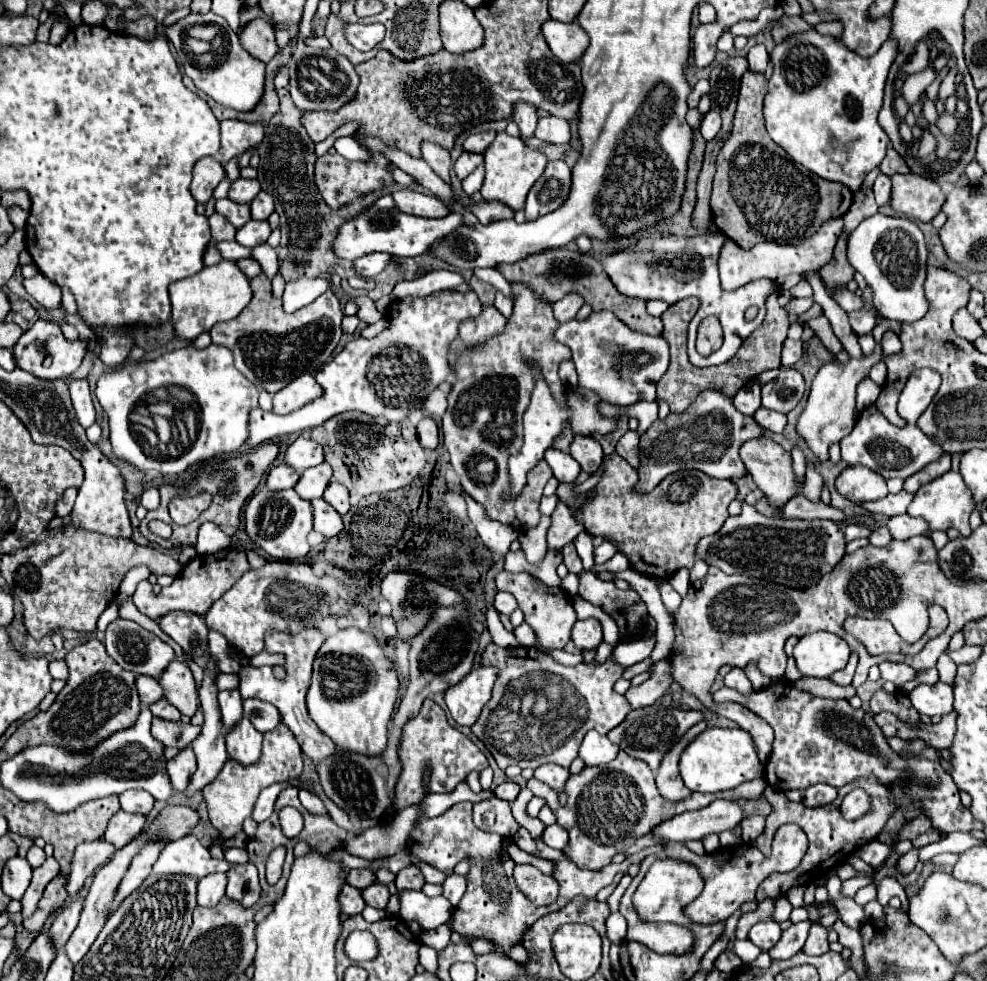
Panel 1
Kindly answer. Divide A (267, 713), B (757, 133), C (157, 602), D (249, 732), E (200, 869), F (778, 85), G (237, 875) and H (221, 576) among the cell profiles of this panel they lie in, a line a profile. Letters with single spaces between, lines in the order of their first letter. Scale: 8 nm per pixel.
A
B
C H
D
E
F
G

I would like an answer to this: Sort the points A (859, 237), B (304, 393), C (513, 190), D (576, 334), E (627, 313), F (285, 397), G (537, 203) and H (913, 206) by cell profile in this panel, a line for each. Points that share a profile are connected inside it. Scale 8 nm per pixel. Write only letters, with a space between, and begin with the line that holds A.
A
B F
C
D
E
G
H

